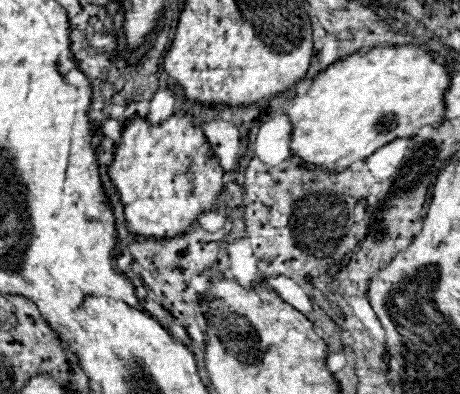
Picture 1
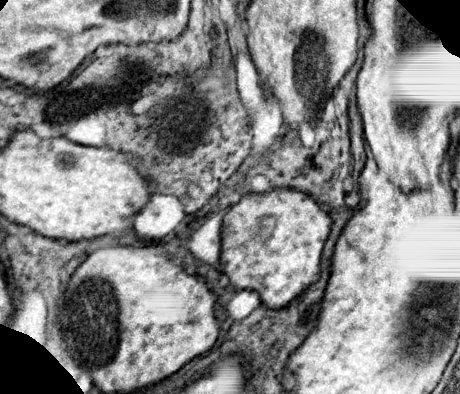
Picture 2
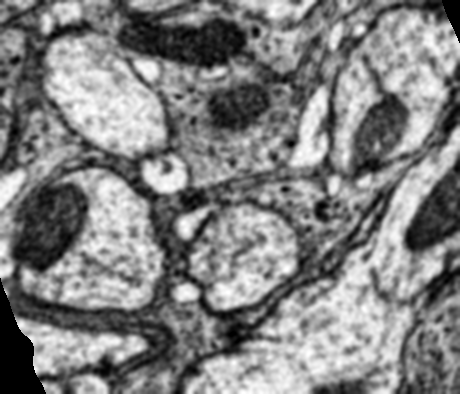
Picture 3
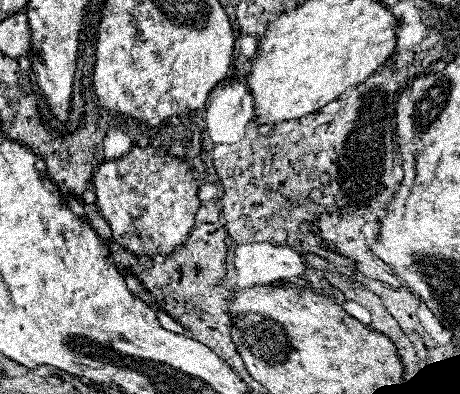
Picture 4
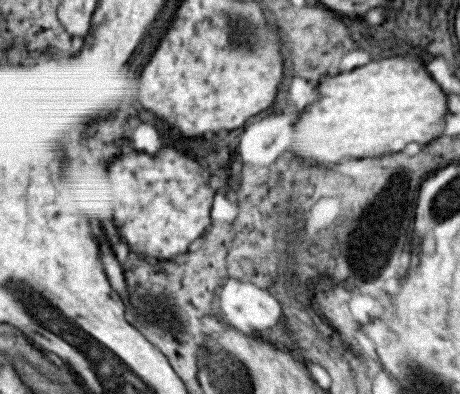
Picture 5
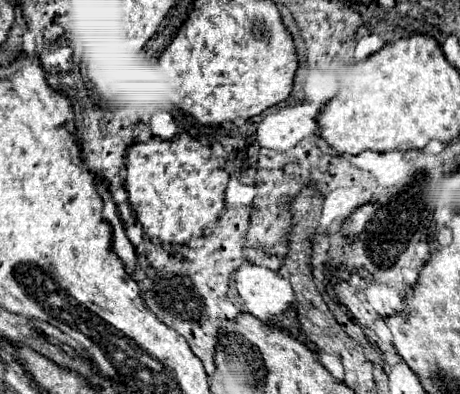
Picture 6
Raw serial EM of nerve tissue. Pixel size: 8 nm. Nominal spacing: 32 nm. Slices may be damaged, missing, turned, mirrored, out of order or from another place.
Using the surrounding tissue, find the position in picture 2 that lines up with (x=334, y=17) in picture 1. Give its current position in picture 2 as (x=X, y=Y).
(x=43, y=276)

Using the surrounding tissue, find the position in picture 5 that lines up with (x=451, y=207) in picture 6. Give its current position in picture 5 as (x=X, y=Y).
(x=431, y=214)

